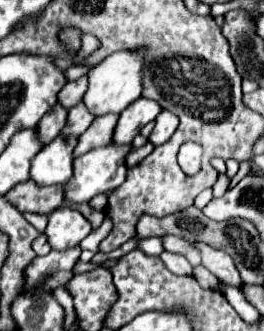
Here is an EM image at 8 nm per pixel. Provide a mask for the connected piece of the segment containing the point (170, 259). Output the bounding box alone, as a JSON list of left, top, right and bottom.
[160,251,192,275]

